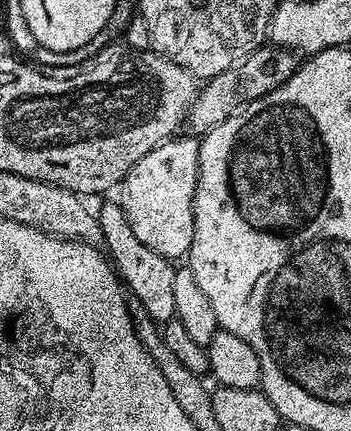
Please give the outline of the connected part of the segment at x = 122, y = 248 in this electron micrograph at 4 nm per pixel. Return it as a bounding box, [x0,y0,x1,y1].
[96,201,176,324]

